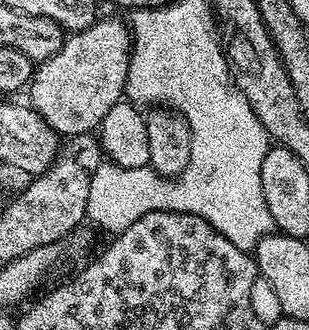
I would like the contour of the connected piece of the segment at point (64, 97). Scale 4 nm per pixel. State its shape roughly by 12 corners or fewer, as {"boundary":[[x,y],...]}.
{"boundary":[[98,19],[35,66],[26,93],[61,138],[125,96],[127,24]]}

